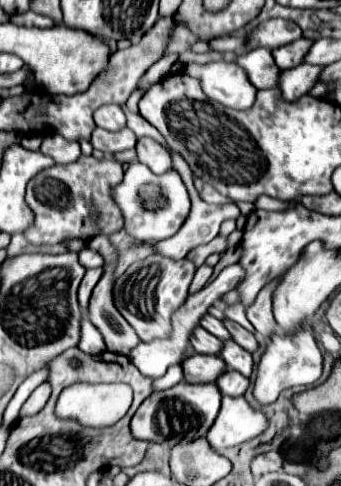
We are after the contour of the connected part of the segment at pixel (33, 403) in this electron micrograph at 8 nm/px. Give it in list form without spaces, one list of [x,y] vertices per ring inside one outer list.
[[[49,382],[41,384],[41,386],[29,396],[29,400],[23,404],[21,416],[33,416],[33,414],[37,414],[37,412],[47,404],[49,394],[51,394],[51,384],[49,384]]]

